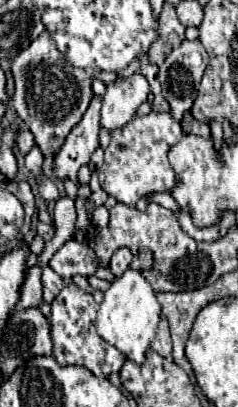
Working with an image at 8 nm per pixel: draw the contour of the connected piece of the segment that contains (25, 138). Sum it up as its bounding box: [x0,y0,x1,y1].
[17,129,35,153]

